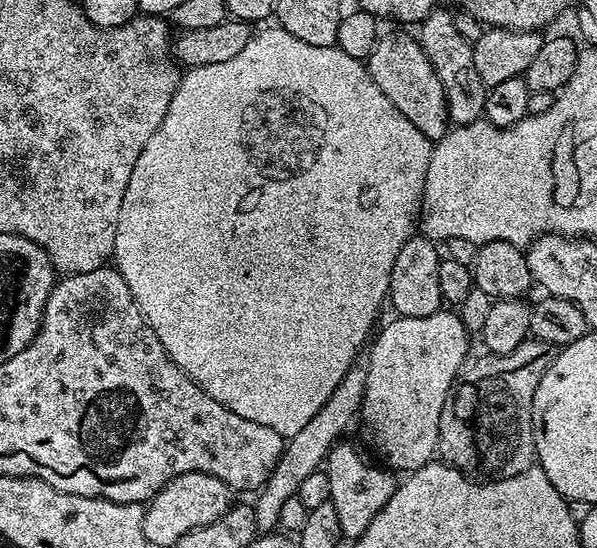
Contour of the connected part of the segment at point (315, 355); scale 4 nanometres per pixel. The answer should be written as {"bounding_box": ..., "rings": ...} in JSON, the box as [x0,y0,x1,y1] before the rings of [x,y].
{"bounding_box":[112,25,433,437],"rings":[[[265,25],[265,26],[262,26],[262,27],[261,27],[261,28],[260,28],[260,31],[261,31],[261,35],[257,35],[257,34],[254,34],[254,35],[253,35],[253,36],[252,36],[252,38],[251,38],[251,37],[250,37],[250,38],[249,38],[249,40],[248,40],[248,41],[247,41],[247,45],[243,45],[243,51],[244,51],[244,52],[243,52],[243,53],[239,53],[239,54],[238,54],[238,55],[237,55],[237,56],[236,56],[236,57],[235,57],[235,58],[234,58],[234,59],[232,59],[232,60],[231,60],[231,61],[219,61],[219,65],[215,65],[215,66],[214,66],[214,67],[190,67],[190,68],[188,68],[188,71],[187,71],[187,73],[185,73],[185,74],[182,74],[182,77],[181,77],[181,86],[180,86],[180,88],[179,88],[179,90],[178,90],[178,91],[177,91],[177,92],[176,92],[176,93],[175,93],[175,97],[174,97],[174,98],[173,98],[173,104],[171,104],[171,105],[167,105],[167,117],[163,117],[163,123],[164,123],[164,124],[163,124],[163,125],[159,125],[159,129],[158,129],[158,130],[157,130],[157,131],[156,131],[156,132],[155,132],[155,133],[151,133],[151,141],[150,141],[150,142],[149,142],[149,146],[147,146],[147,147],[145,147],[145,148],[144,148],[144,149],[143,149],[143,153],[142,153],[142,154],[141,154],[141,162],[139,162],[139,163],[137,163],[137,164],[136,164],[136,165],[135,165],[135,169],[134,169],[134,170],[133,170],[133,179],[132,179],[132,180],[131,180],[131,181],[127,181],[127,193],[126,193],[126,194],[125,194],[125,203],[124,203],[124,205],[122,205],[122,207],[121,207],[121,208],[120,208],[120,209],[119,209],[119,225],[118,225],[118,226],[117,226],[117,250],[116,250],[116,251],[114,251],[114,252],[113,252],[113,257],[112,257],[112,262],[113,262],[113,263],[114,263],[114,264],[115,264],[115,266],[116,266],[116,268],[117,268],[117,271],[118,271],[118,273],[120,273],[120,275],[123,275],[123,276],[124,276],[124,277],[125,277],[125,280],[126,280],[126,281],[127,281],[127,289],[131,289],[131,290],[132,290],[132,291],[133,291],[133,299],[134,299],[134,300],[136,300],[136,301],[137,301],[137,302],[140,302],[140,305],[141,305],[141,311],[142,311],[142,312],[143,312],[143,313],[144,313],[144,315],[146,315],[146,316],[147,316],[147,318],[148,318],[148,320],[149,320],[149,324],[150,324],[150,325],[151,325],[151,329],[155,329],[155,330],[156,330],[156,331],[157,331],[157,336],[159,336],[159,337],[160,337],[160,339],[163,339],[163,340],[165,340],[165,348],[166,348],[166,349],[167,349],[167,353],[168,353],[168,354],[169,354],[169,355],[170,355],[170,357],[171,357],[171,358],[172,358],[172,359],[174,359],[174,360],[175,360],[175,362],[177,362],[177,363],[179,363],[179,364],[181,364],[181,367],[182,367],[182,368],[183,368],[183,369],[184,369],[184,371],[187,371],[187,372],[188,372],[188,373],[189,373],[189,376],[190,376],[190,377],[191,377],[191,378],[193,378],[193,379],[196,379],[196,380],[197,380],[197,383],[198,383],[198,384],[199,384],[199,385],[200,385],[200,387],[204,387],[204,389],[205,389],[205,392],[207,392],[207,394],[208,394],[208,395],[213,395],[213,396],[214,396],[214,397],[215,397],[215,401],[219,401],[219,402],[220,402],[220,403],[224,403],[224,404],[226,404],[226,405],[227,405],[227,406],[229,406],[229,408],[231,408],[231,410],[233,410],[233,411],[237,411],[237,412],[238,412],[238,413],[239,413],[239,417],[247,417],[247,418],[248,418],[248,419],[253,419],[253,420],[254,420],[254,421],[255,421],[255,422],[256,422],[256,423],[257,423],[257,424],[259,424],[259,425],[267,425],[267,426],[268,426],[268,427],[274,427],[274,429],[275,429],[275,433],[279,433],[279,434],[281,434],[281,436],[283,436],[283,437],[288,437],[288,436],[291,436],[291,435],[294,435],[294,434],[295,434],[295,433],[299,433],[299,429],[300,429],[300,428],[301,428],[301,427],[302,427],[302,426],[303,426],[303,425],[307,425],[307,421],[311,421],[311,417],[315,417],[315,413],[319,413],[319,409],[320,409],[320,408],[321,408],[321,406],[323,406],[323,405],[324,405],[324,404],[325,404],[325,402],[326,402],[326,401],[327,401],[327,397],[331,397],[331,393],[332,393],[332,392],[333,392],[333,387],[334,387],[334,386],[335,386],[335,385],[339,385],[339,381],[340,381],[340,380],[341,380],[341,379],[342,379],[342,378],[343,378],[343,376],[344,376],[344,375],[345,375],[345,374],[346,374],[346,373],[347,373],[347,369],[348,369],[348,368],[349,368],[349,367],[352,367],[352,366],[354,366],[354,363],[355,363],[355,361],[354,361],[354,360],[356,360],[356,359],[353,359],[353,358],[355,358],[355,357],[356,357],[356,355],[357,355],[357,350],[359,350],[359,349],[360,349],[360,347],[361,347],[361,346],[363,346],[363,347],[362,347],[362,348],[364,348],[364,347],[365,347],[365,346],[366,346],[366,343],[367,343],[367,340],[368,340],[368,339],[369,339],[369,338],[370,338],[370,335],[371,335],[371,332],[372,332],[372,331],[373,331],[373,330],[374,330],[374,327],[373,327],[373,320],[375,320],[375,319],[376,319],[376,317],[377,317],[377,315],[376,315],[376,314],[377,314],[377,313],[378,313],[378,312],[379,312],[379,311],[380,311],[380,309],[381,309],[381,303],[382,303],[382,307],[383,307],[383,300],[384,300],[384,299],[385,299],[385,298],[386,298],[386,296],[388,296],[388,293],[389,293],[389,267],[390,267],[390,266],[391,266],[391,265],[395,265],[395,257],[396,257],[396,256],[397,256],[397,251],[398,251],[398,250],[399,250],[399,249],[400,249],[400,247],[401,247],[401,245],[402,245],[402,242],[403,242],[403,241],[404,241],[404,240],[407,240],[407,239],[412,239],[412,238],[413,238],[413,236],[414,236],[414,234],[415,234],[415,232],[416,232],[416,231],[417,231],[417,230],[418,230],[418,227],[419,227],[419,212],[420,212],[420,210],[421,210],[421,198],[422,198],[422,197],[423,197],[423,185],[424,185],[424,184],[425,184],[425,178],[426,178],[426,177],[427,177],[427,165],[428,165],[428,164],[429,164],[429,162],[430,162],[430,161],[431,161],[431,153],[432,153],[432,152],[433,152],[433,143],[432,143],[432,142],[431,142],[431,141],[430,141],[430,140],[429,140],[429,139],[428,139],[428,138],[427,138],[427,137],[423,137],[423,133],[419,133],[419,129],[415,129],[415,125],[411,125],[411,121],[407,121],[407,117],[403,117],[403,113],[399,113],[399,109],[395,109],[395,105],[391,105],[391,101],[387,101],[387,97],[383,97],[383,92],[381,92],[381,90],[380,90],[380,89],[379,89],[379,85],[375,85],[375,81],[371,81],[371,77],[370,77],[370,76],[369,76],[369,74],[368,74],[368,73],[367,73],[367,71],[366,71],[366,68],[365,68],[365,67],[364,67],[364,66],[361,66],[361,65],[359,65],[359,63],[358,63],[358,60],[356,60],[356,59],[349,59],[349,58],[348,58],[348,57],[347,57],[347,53],[343,53],[343,52],[342,52],[342,51],[339,51],[339,50],[336,50],[336,49],[318,49],[318,47],[316,47],[316,46],[315,46],[315,45],[311,45],[311,44],[310,44],[310,43],[301,43],[301,42],[300,42],[300,41],[299,41],[299,37],[291,37],[291,36],[290,36],[290,35],[287,35],[287,34],[286,34],[286,33],[285,33],[285,31],[284,31],[284,30],[283,30],[283,28],[281,28],[281,27],[279,27],[279,26],[276,26],[276,25]]]}

